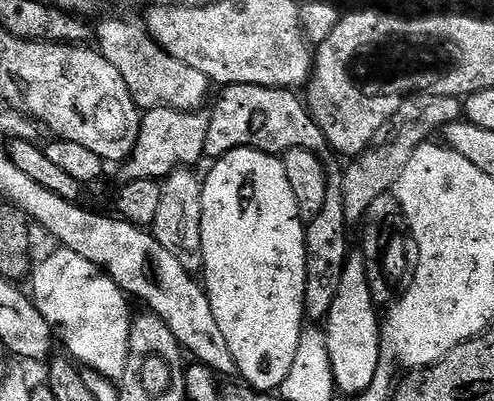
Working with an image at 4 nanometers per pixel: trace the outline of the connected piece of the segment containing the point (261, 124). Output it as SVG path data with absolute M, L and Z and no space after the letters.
M227 85L220 93L221 98L214 103L209 113L206 158L220 159L236 149L258 149L274 155L283 155L289 149L306 149L314 153L325 167L325 202L319 215L315 215L315 219L305 226L305 316L313 323L324 322L331 311L335 295L338 294L345 261L351 252L351 224L343 205L342 162L338 154L329 148L319 123L315 123L313 114L309 111L308 104L302 98L300 101L294 90Z

